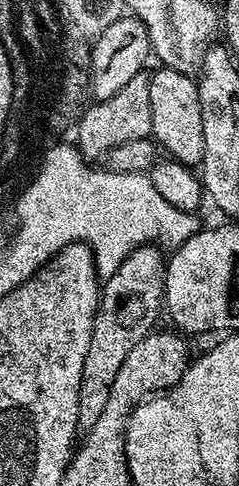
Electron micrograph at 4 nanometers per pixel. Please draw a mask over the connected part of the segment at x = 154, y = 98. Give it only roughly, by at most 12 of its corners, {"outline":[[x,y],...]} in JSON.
{"outline":[[149,75],[150,133],[173,161],[201,167],[197,81]]}

